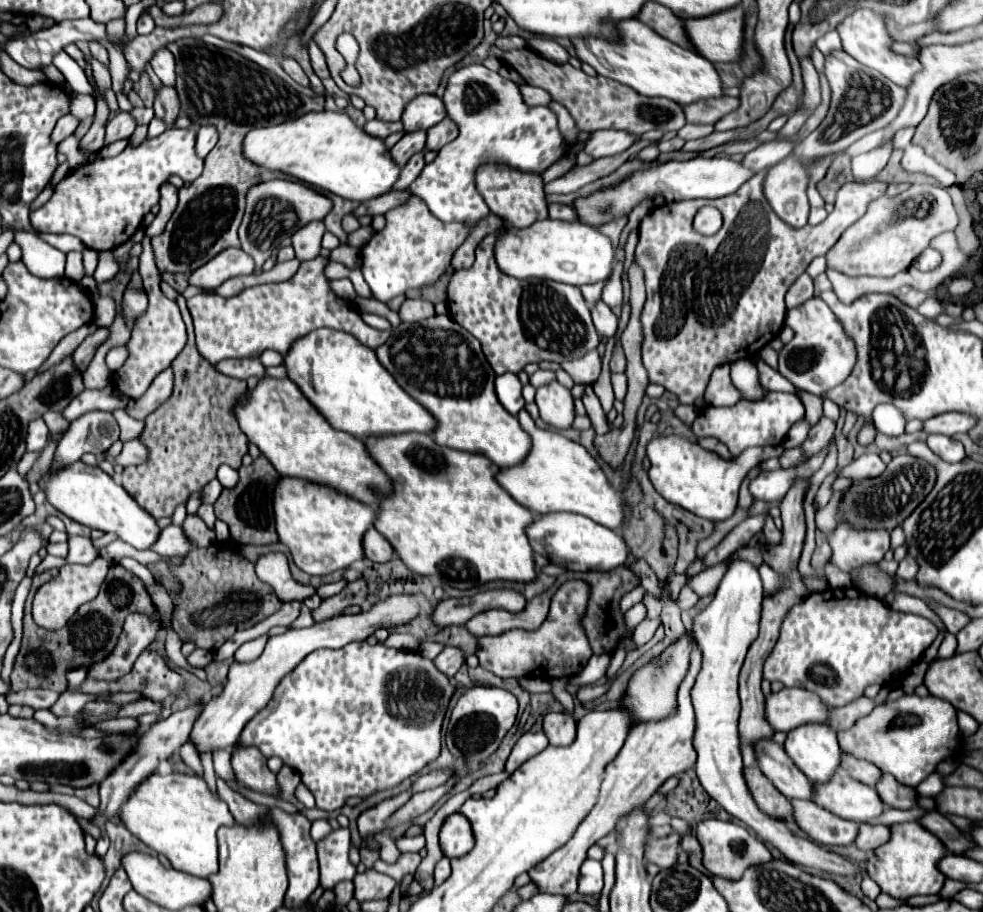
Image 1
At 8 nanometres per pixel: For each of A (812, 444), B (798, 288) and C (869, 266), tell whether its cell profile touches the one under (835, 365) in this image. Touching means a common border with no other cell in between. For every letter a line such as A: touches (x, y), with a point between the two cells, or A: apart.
A: touches (829, 417)
B: touches (802, 302)
C: apart

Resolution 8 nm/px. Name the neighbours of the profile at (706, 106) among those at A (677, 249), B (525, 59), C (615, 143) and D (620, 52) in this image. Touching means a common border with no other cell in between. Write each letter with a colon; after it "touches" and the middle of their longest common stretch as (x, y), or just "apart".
A: apart
B: touches (684, 113)
C: apart
D: touches (703, 99)

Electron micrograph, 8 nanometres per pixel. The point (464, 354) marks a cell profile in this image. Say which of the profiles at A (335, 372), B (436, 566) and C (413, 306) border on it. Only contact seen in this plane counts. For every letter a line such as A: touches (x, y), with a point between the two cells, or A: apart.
A: touches (407, 392)
B: touches (466, 451)
C: touches (419, 321)

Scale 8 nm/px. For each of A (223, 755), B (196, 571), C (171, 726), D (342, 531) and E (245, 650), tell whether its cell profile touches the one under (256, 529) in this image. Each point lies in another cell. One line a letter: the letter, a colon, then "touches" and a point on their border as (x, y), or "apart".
A: apart
B: touches (256, 545)
C: apart
D: touches (273, 510)
E: apart

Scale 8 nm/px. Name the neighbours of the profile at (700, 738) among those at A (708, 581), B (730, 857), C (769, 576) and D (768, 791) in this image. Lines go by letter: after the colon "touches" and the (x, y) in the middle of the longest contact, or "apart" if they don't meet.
A: touches (721, 579)
B: touches (752, 831)
C: touches (761, 581)
D: touches (755, 801)

